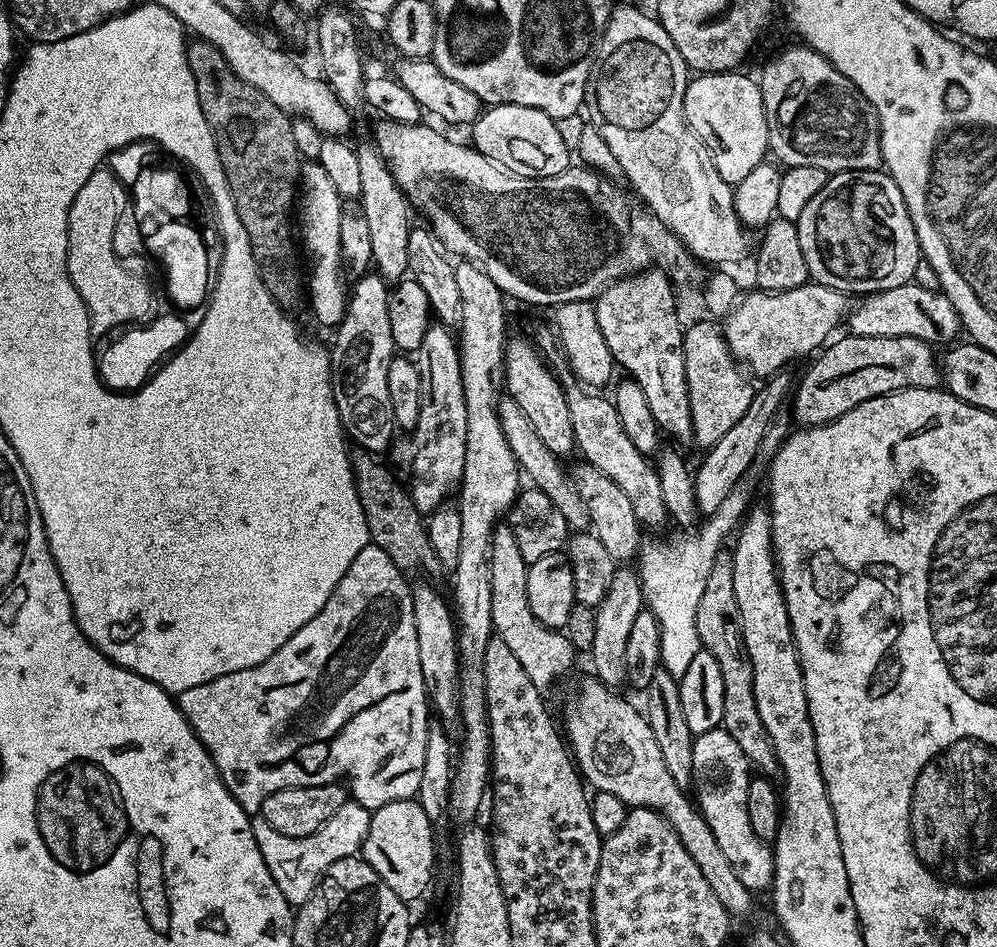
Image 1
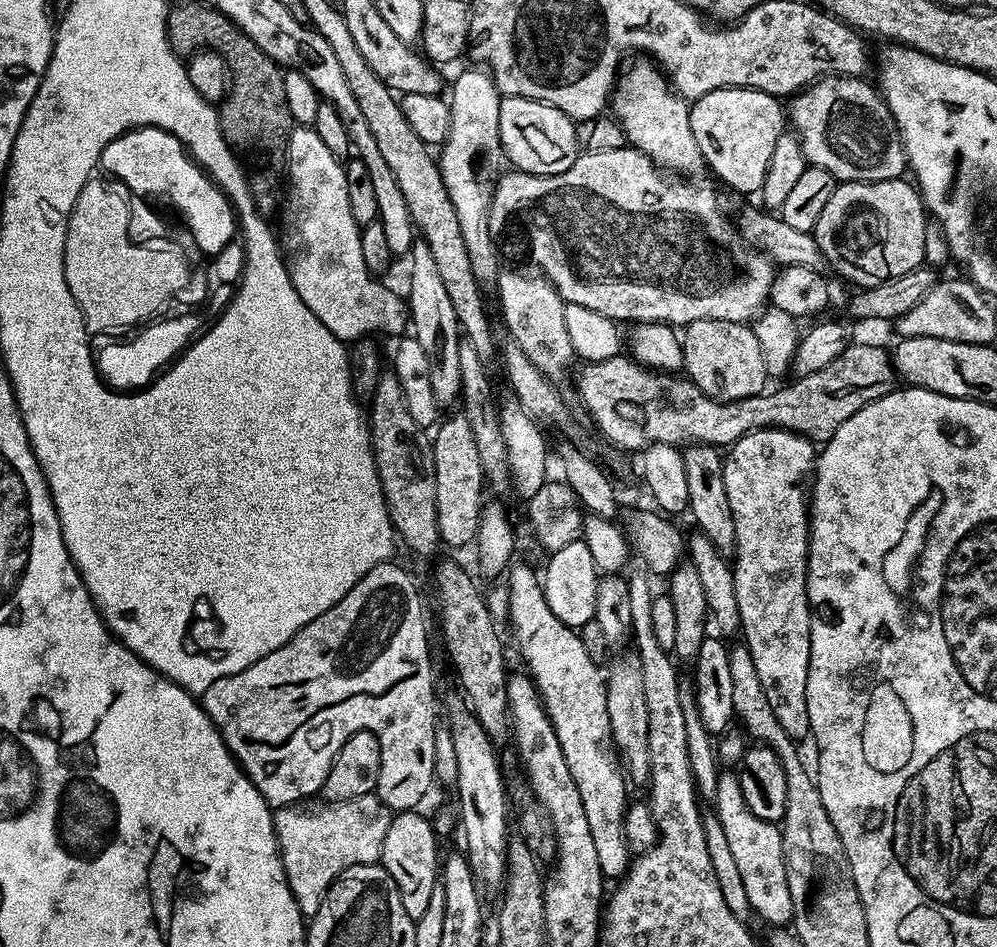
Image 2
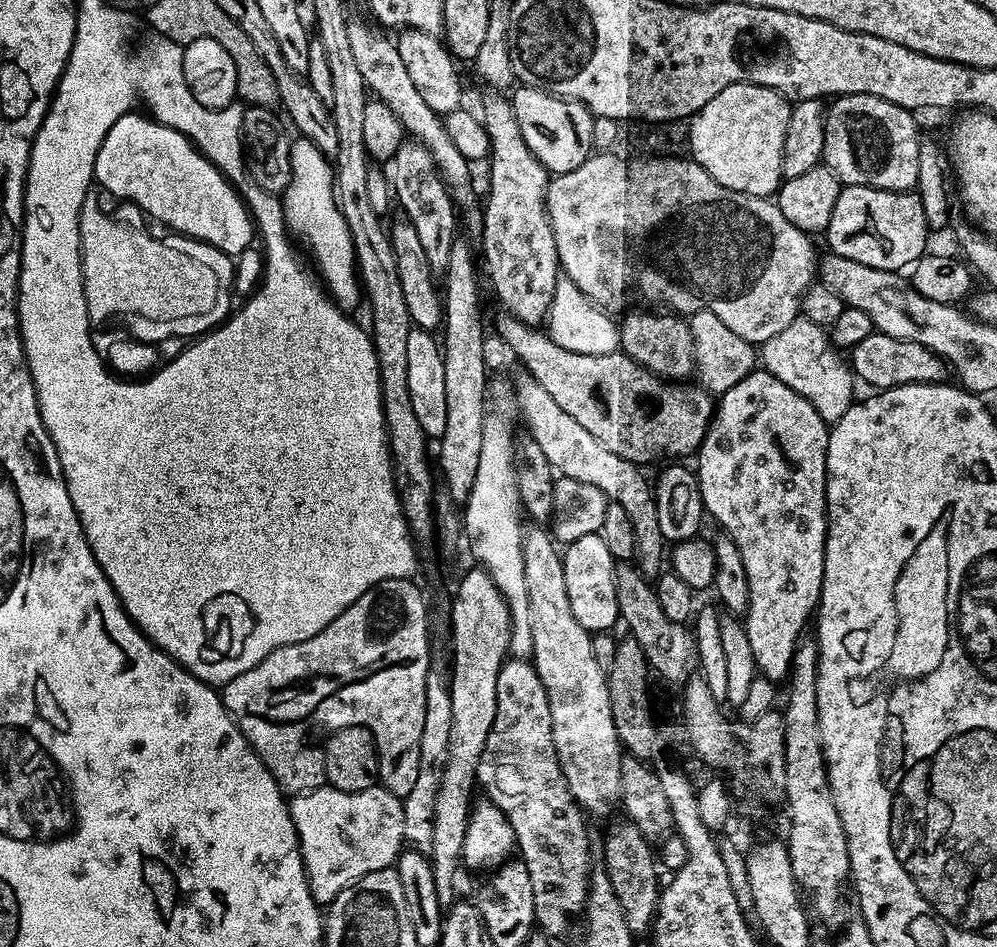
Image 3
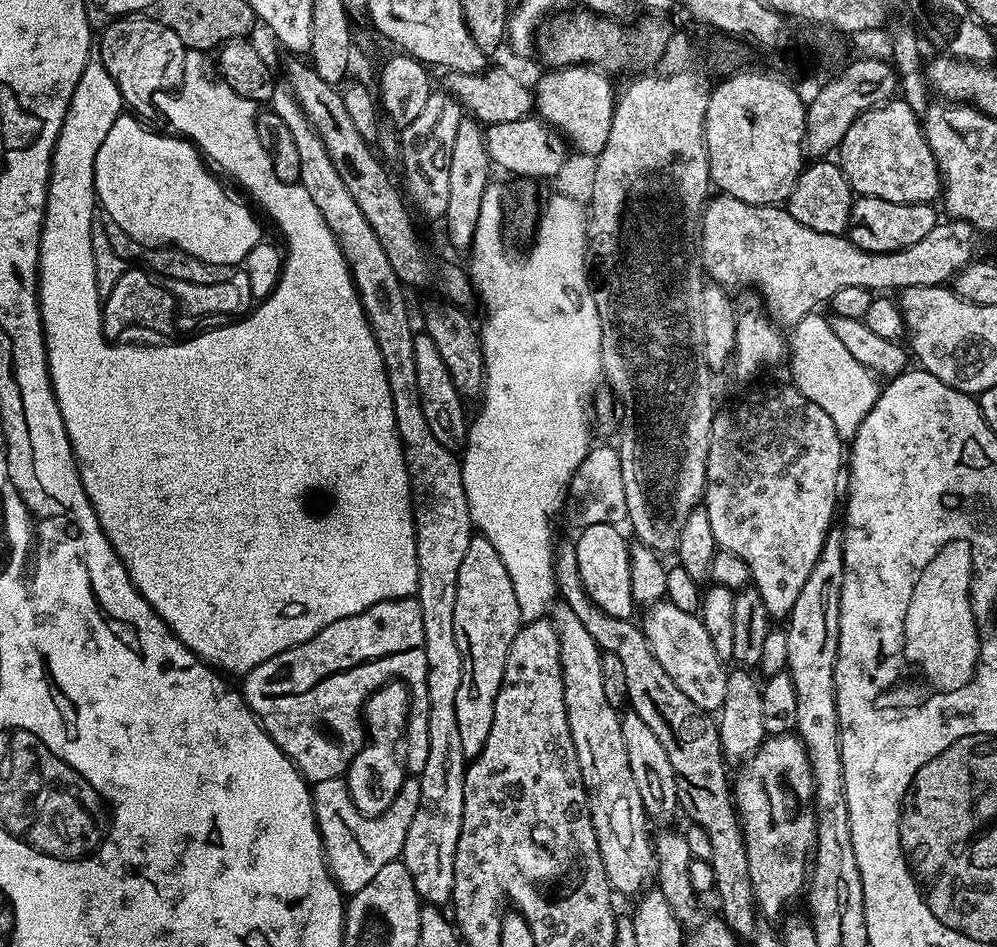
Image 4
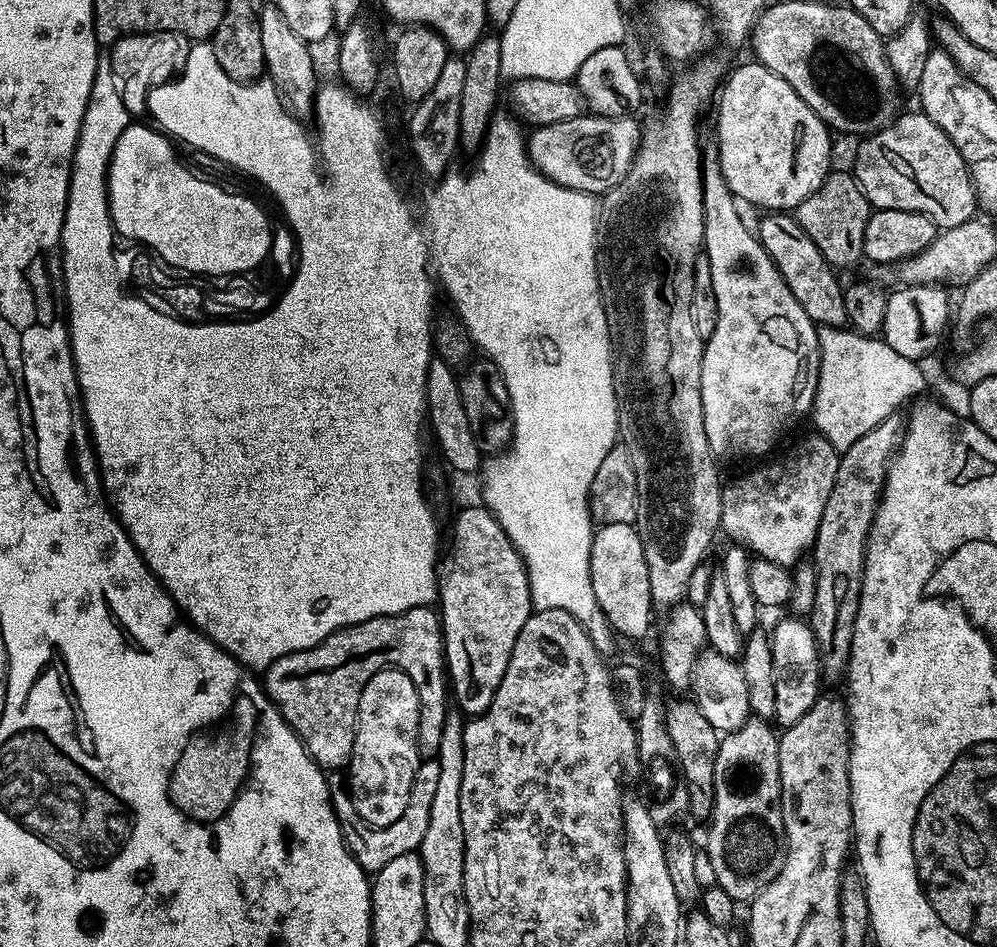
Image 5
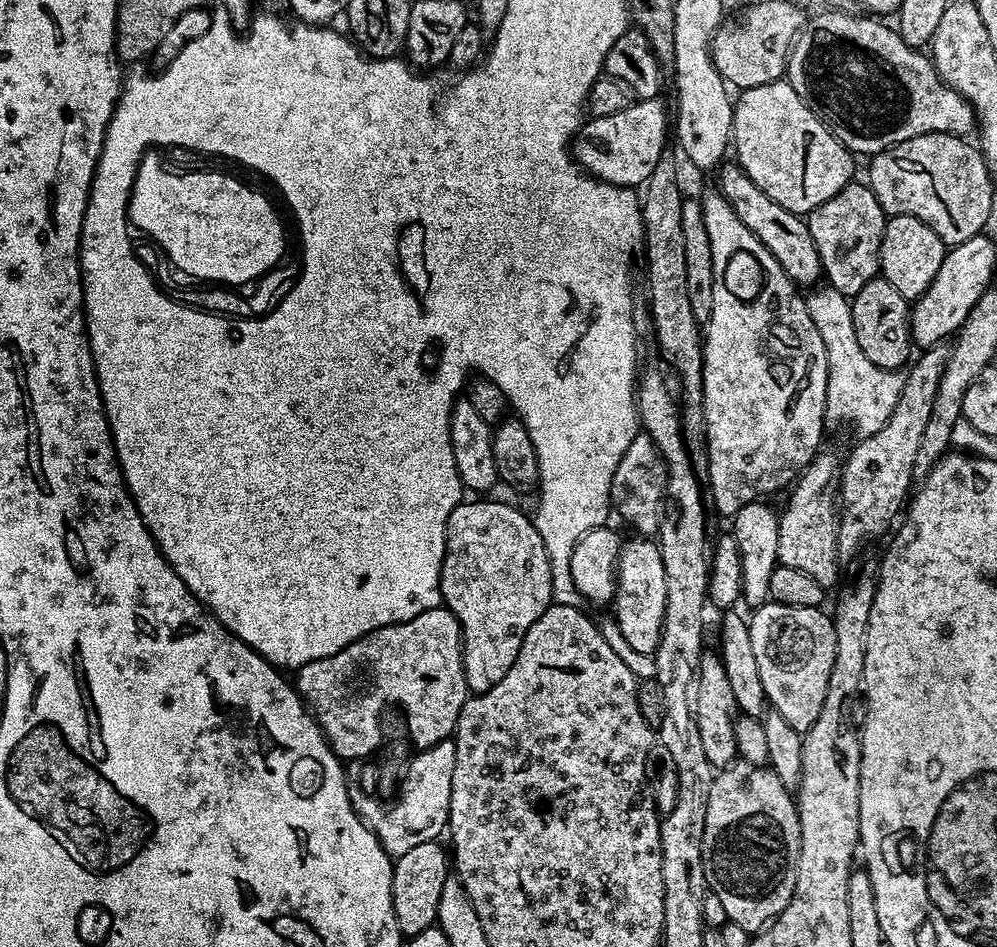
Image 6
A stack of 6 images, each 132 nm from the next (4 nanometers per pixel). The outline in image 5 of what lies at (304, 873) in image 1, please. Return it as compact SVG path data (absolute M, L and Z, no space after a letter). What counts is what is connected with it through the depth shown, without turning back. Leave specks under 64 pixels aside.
M428 758L421 762L417 773L414 774L412 792L409 794L409 805L406 806L405 813L393 825L375 828L359 817L358 811L354 808L354 802L351 800L349 785L345 777L343 775L340 777L340 774L328 776L332 809L340 823L344 841L348 849L352 851L352 857L364 867L365 872L369 874L380 872L382 866L386 866L386 862L419 849L422 838L426 838L426 825L430 822L430 805L434 803L436 787L438 787L438 762L435 758Z

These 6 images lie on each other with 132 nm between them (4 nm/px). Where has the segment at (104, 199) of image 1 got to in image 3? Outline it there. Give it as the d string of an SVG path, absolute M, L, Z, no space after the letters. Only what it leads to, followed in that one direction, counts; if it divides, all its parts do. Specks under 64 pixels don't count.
M88 196L88 204L84 204L84 222L79 227L80 234L80 269L88 272L88 308L92 312L92 320L104 320L104 316L112 316L112 312L144 312L144 316L152 316L152 320L176 320L176 316L184 316L195 321L196 324L203 324L213 317L215 302L220 302L217 296L216 279L207 268L201 268L200 264L192 264L188 256L180 256L180 252L168 252L168 248L160 248L160 244L148 244L148 240L140 240L140 236L132 236L132 232L124 232L124 228L116 228L112 220L104 220L100 212L96 212L96 201Z

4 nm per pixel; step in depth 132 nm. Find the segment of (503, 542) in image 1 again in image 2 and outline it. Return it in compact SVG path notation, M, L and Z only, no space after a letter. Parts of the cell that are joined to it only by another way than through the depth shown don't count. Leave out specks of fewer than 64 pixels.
M513 563L507 569L508 615L507 623L512 623L512 636L516 639L516 648L524 659L527 675L536 685L536 693L544 704L550 722L554 726L554 734L558 734L558 746L562 746L562 758L566 758L566 766L570 766L570 778L574 778L574 786L578 786L578 798L582 798L582 810L586 810L586 822L590 826L590 838L594 838L594 850L598 853L598 866L601 877L619 878L628 870L630 853L626 834L624 833L624 811L630 803L630 796L624 789L626 776L618 763L618 753L612 743L610 730L610 714L606 710L606 676L601 665L592 660L590 649L583 645L579 635L567 628L558 618L554 618L554 610L546 606L546 594L541 577L526 564Z

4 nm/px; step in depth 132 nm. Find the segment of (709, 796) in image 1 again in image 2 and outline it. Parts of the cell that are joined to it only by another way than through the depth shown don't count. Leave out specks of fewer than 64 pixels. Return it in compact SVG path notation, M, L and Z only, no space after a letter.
M732 770L719 773L714 811L722 823L725 837L729 840L730 851L741 872L742 882L745 883L746 895L749 897L753 913L758 918L760 916L770 922L769 925L787 925L792 919L793 903L786 881L780 828L769 820L760 819L751 814L750 806L746 806L746 798L742 798L740 777Z

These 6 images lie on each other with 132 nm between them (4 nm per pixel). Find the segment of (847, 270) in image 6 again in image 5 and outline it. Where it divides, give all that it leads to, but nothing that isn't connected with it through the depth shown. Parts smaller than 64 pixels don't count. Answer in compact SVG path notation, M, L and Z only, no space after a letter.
M829 171L828 177L794 209L797 222L810 234L814 246L822 250L826 262L832 265L833 269L848 268L859 260L865 259L864 239L866 238L866 222L870 215L870 205L864 191L860 188L855 175L851 171L836 172Z

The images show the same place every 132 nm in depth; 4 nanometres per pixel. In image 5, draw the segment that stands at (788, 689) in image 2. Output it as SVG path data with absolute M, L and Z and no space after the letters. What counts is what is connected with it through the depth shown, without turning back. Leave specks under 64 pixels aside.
M811 434L793 452L785 454L781 460L773 464L760 462L757 468L736 476L725 483L722 488L724 501L720 515L720 527L723 535L728 535L729 541L748 549L749 553L766 558L770 562L778 562L782 567L791 569L801 563L800 556L809 551L816 542L818 522L822 522L822 510L826 506L826 498L830 498L830 490L834 490L834 478L838 478L838 466L841 453L835 452L819 434Z

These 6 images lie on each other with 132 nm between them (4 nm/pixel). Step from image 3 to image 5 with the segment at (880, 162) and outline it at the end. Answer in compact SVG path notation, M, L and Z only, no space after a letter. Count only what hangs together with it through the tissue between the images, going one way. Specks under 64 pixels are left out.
M919 110L913 112L905 111L903 114L896 117L890 126L886 126L882 130L872 133L870 136L865 136L859 141L860 144L856 148L856 168L854 167L854 175L860 188L864 191L864 197L869 202L873 209L885 208L886 210L910 210L917 212L923 216L928 216L935 222L937 229L943 230L953 228L954 226L962 226L962 222L973 219L977 215L978 205L976 203L976 191L972 185L972 179L968 173L966 162L962 158L962 154L958 150L958 146L954 146L954 142L941 130L938 126L934 126L934 122L930 122L930 118L925 116Z

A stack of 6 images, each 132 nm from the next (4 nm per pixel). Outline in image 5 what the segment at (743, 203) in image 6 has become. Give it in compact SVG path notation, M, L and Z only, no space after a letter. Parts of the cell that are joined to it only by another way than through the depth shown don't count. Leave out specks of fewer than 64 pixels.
M772 210L760 220L758 235L760 245L770 254L774 266L782 274L786 286L790 286L790 294L798 298L798 306L806 310L813 324L820 328L843 328L848 324L844 288L836 281L837 273L832 265L826 262L822 250L814 246L810 234L802 230L795 215L785 214L780 210Z

